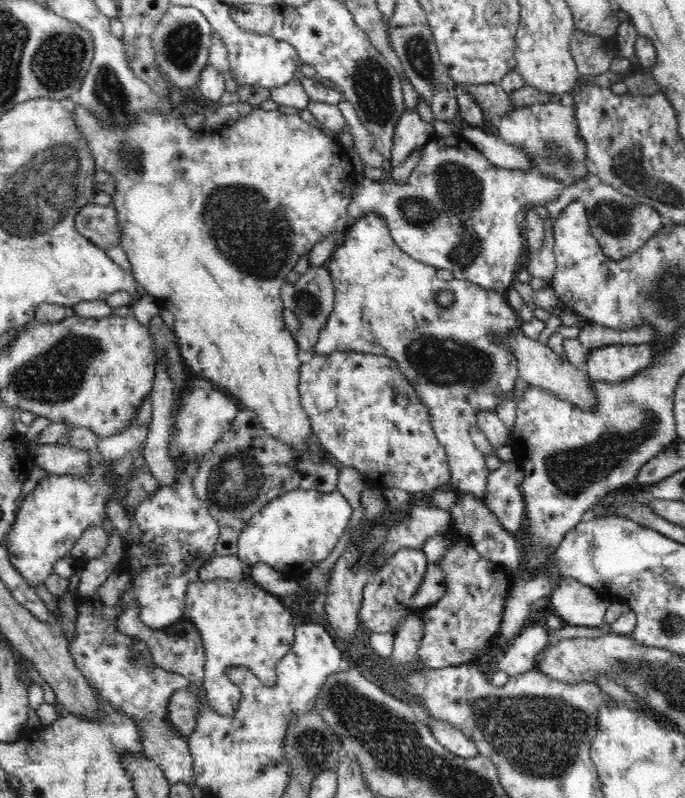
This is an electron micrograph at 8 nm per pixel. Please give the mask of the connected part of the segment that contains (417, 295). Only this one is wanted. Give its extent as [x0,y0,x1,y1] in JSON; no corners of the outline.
[312,212,522,498]

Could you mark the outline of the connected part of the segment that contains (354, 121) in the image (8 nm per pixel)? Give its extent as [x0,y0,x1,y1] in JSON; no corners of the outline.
[337,101,385,169]

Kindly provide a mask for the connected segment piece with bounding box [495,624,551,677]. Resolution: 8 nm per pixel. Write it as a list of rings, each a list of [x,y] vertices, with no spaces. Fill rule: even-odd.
[[[542,624],[522,628],[521,633],[508,646],[508,650],[496,658],[498,662],[495,671],[504,671],[513,677],[536,668],[535,658],[543,652],[550,632]]]

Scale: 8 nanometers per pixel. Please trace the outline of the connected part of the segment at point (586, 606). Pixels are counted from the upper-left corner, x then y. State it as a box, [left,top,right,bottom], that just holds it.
[550,579,612,627]

